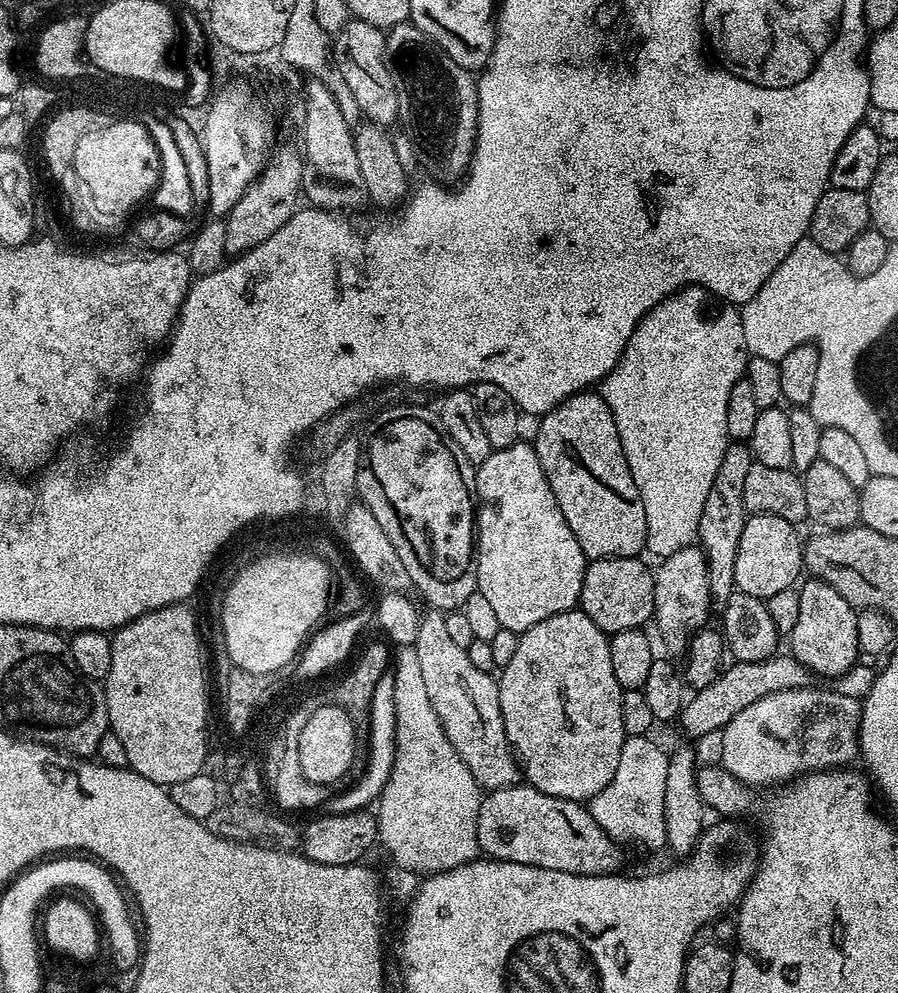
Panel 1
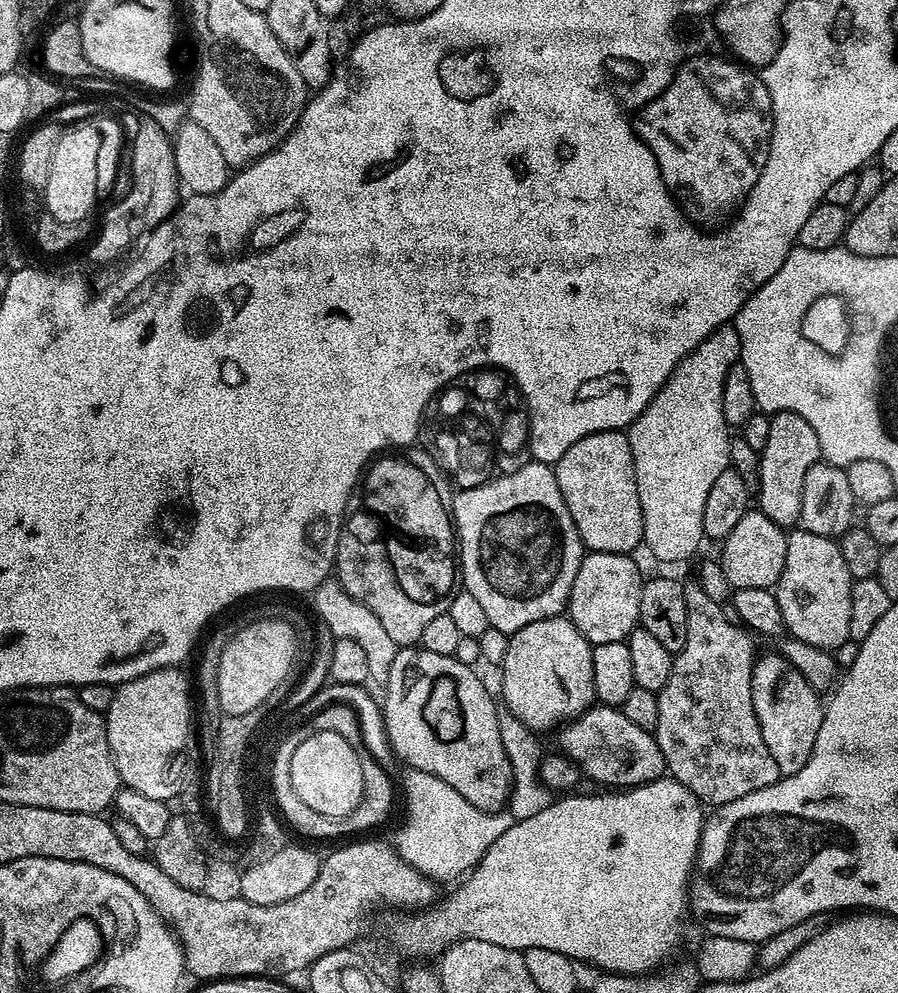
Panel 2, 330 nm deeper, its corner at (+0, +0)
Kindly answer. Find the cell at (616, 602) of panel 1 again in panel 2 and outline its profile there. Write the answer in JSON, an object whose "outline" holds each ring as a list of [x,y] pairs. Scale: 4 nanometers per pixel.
{"outline":[[[588,552],[578,566],[578,574],[574,574],[574,586],[570,590],[570,598],[566,609],[567,619],[595,646],[602,642],[627,641],[630,633],[640,623],[640,599],[644,589],[641,565],[632,561],[628,554],[606,554],[605,552]]]}

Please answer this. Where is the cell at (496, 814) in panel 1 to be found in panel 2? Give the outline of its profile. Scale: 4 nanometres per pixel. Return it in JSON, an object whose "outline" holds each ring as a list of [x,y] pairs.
{"outline":[[[404,646],[390,662],[388,683],[383,685],[384,725],[392,755],[405,760],[411,769],[433,772],[442,782],[454,786],[466,802],[487,812],[499,812],[509,803],[512,787],[512,766],[502,748],[502,734],[498,732],[498,704],[492,701],[488,688],[476,677],[477,669],[456,660],[455,656],[434,654],[419,646]]]}

